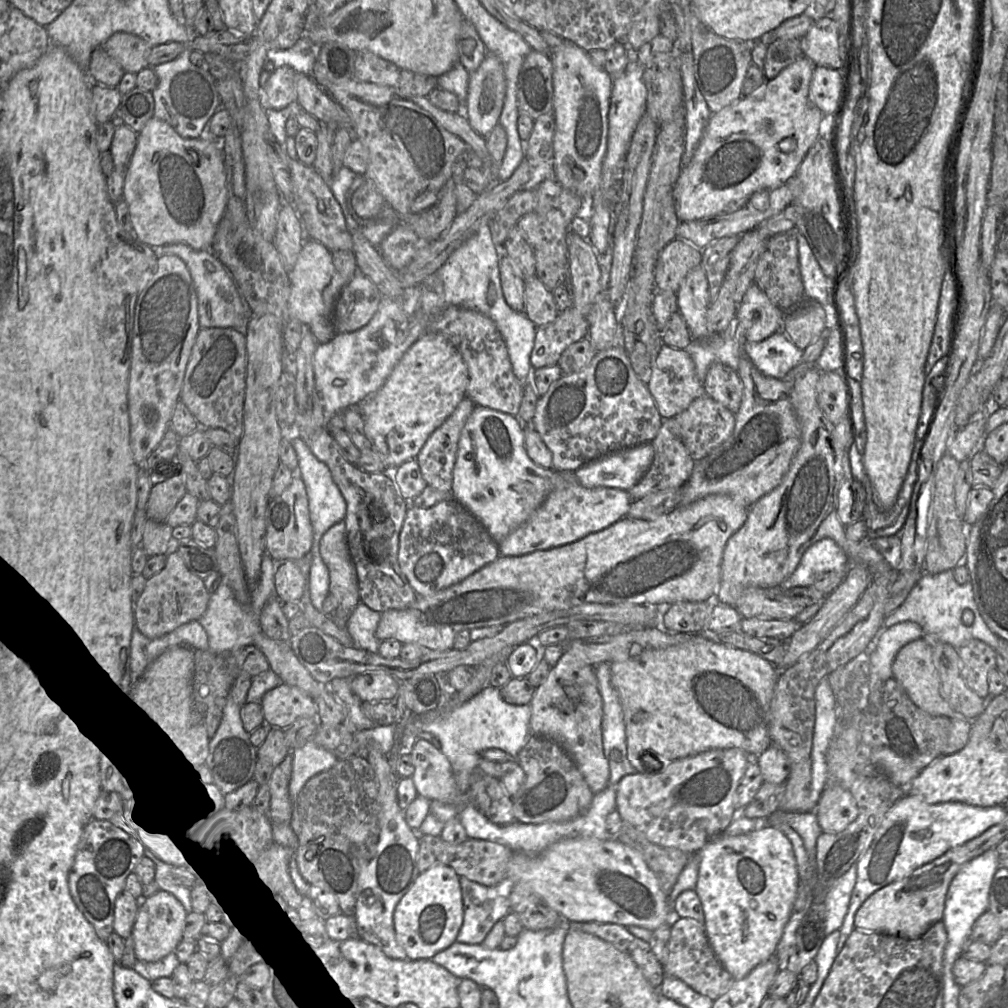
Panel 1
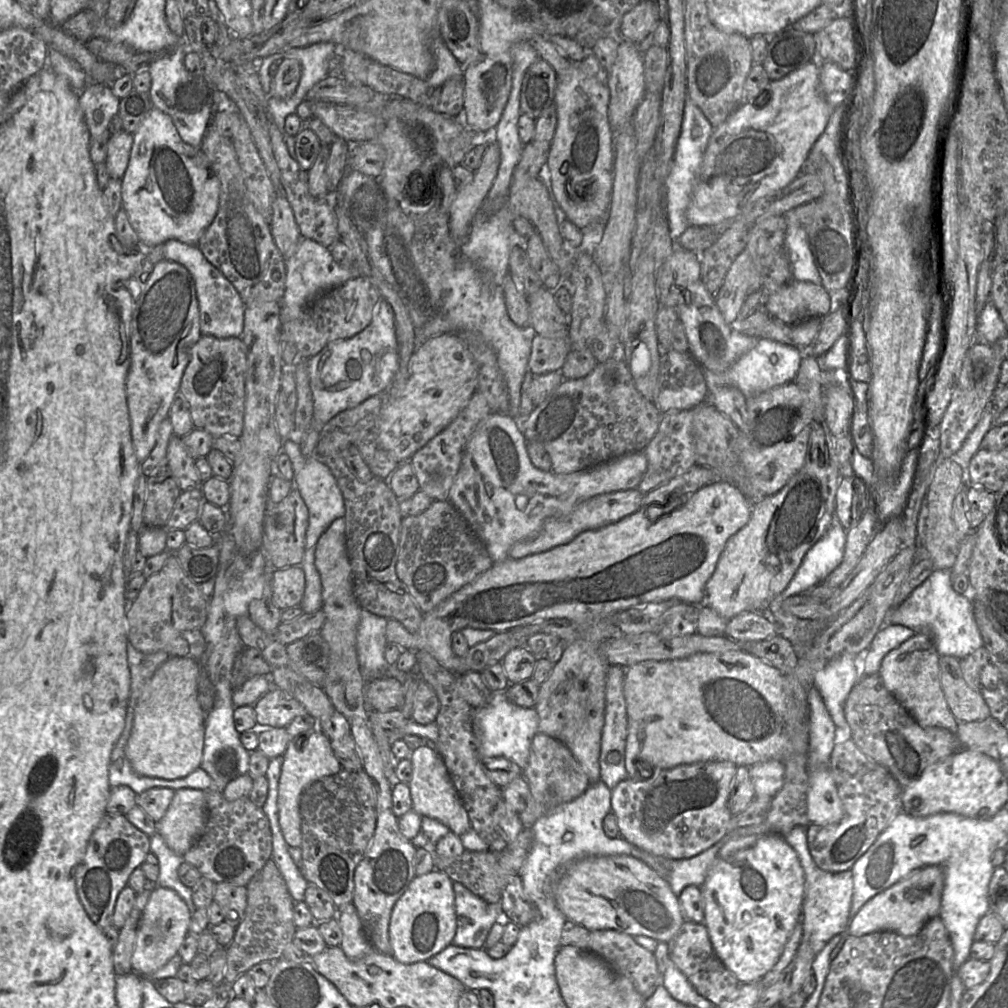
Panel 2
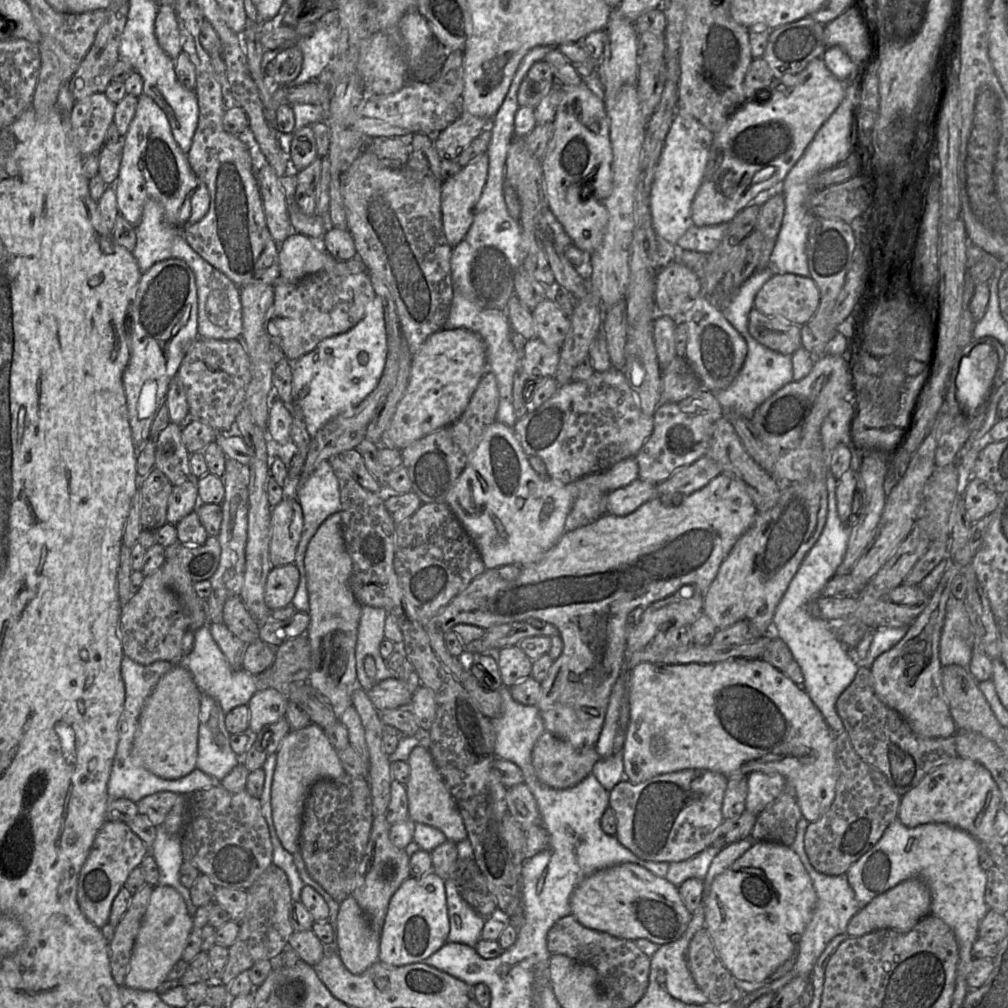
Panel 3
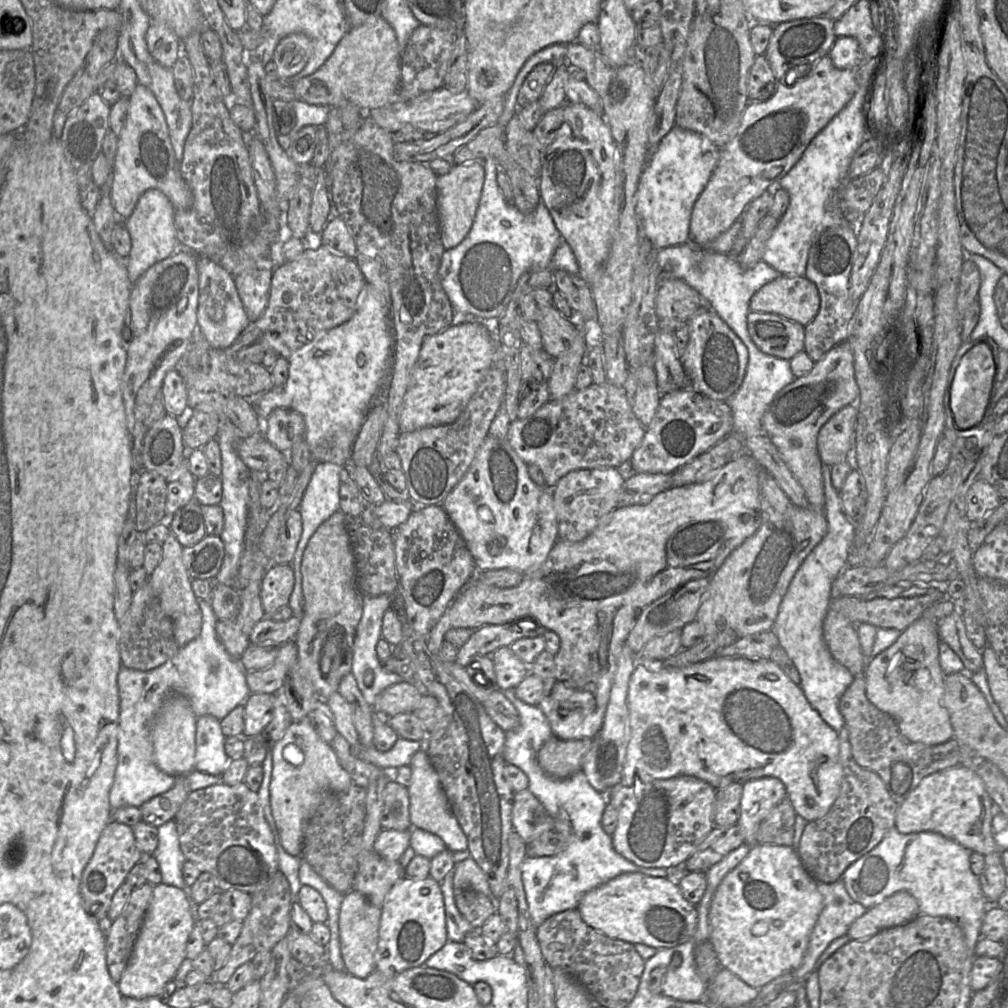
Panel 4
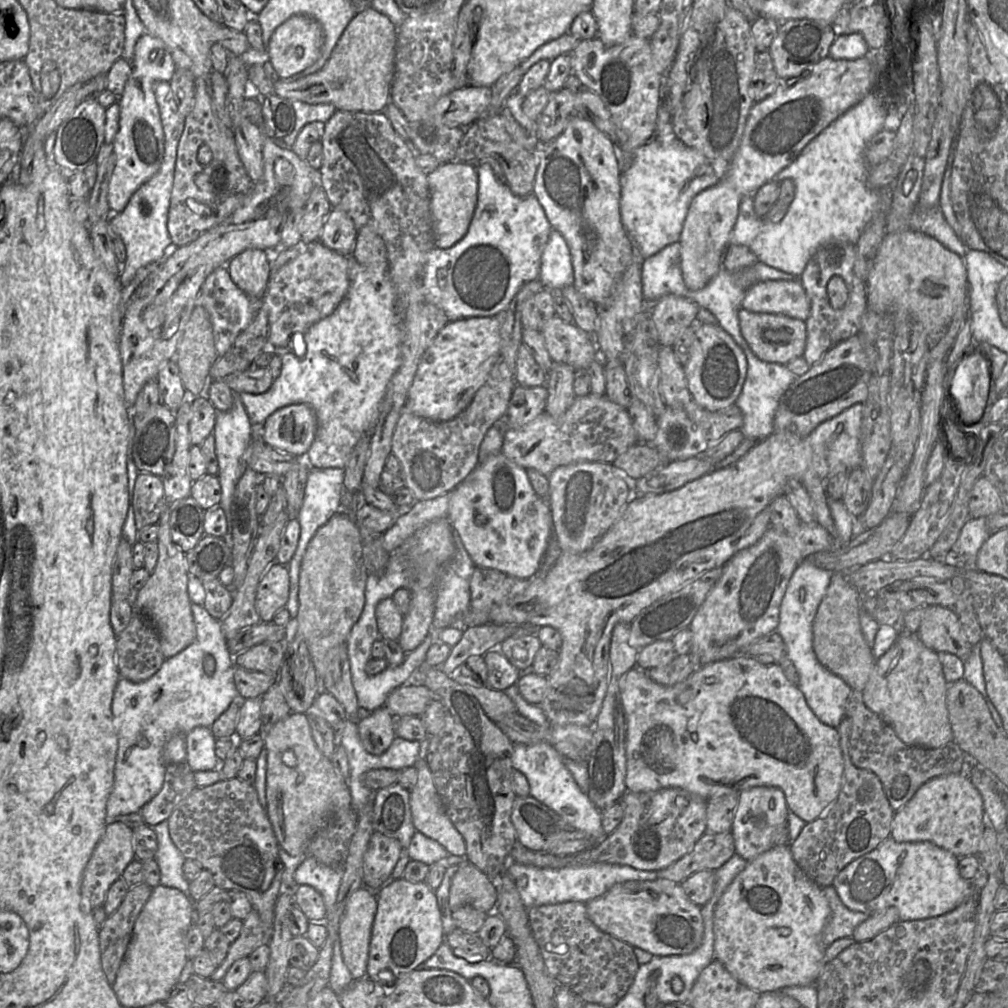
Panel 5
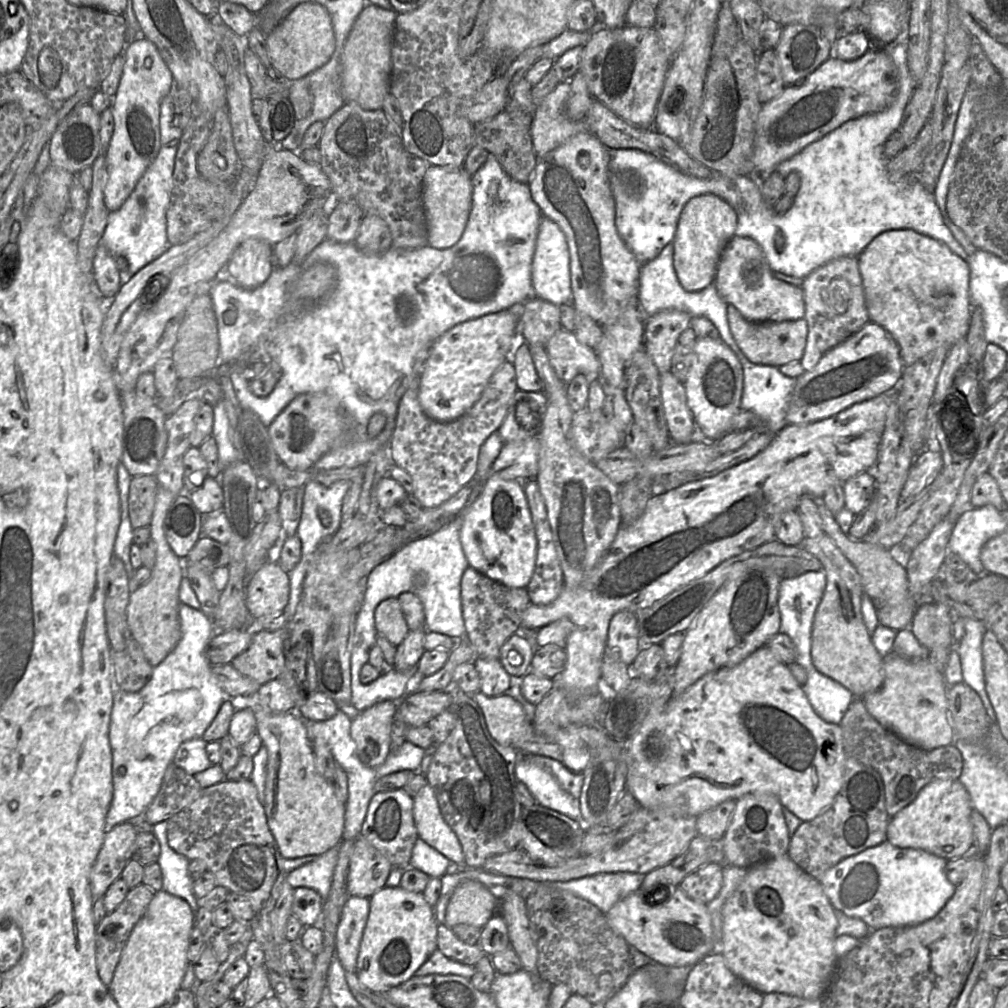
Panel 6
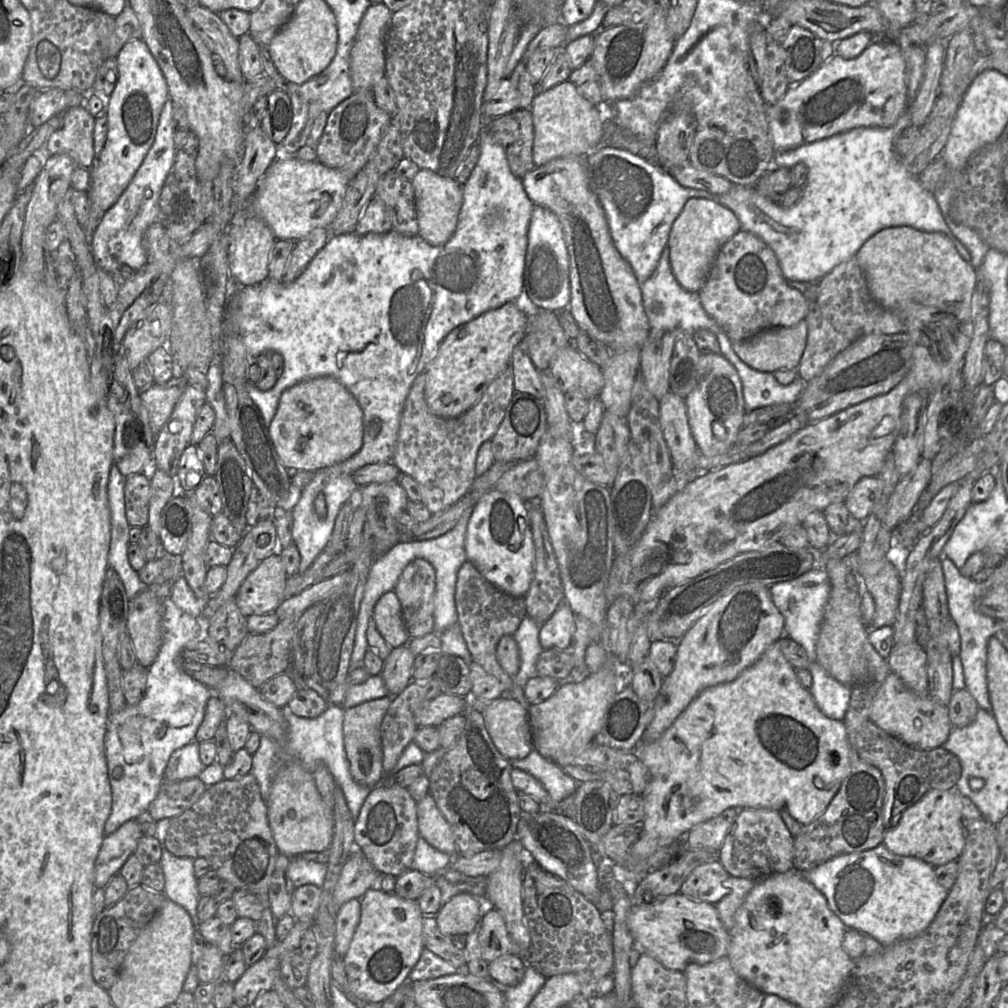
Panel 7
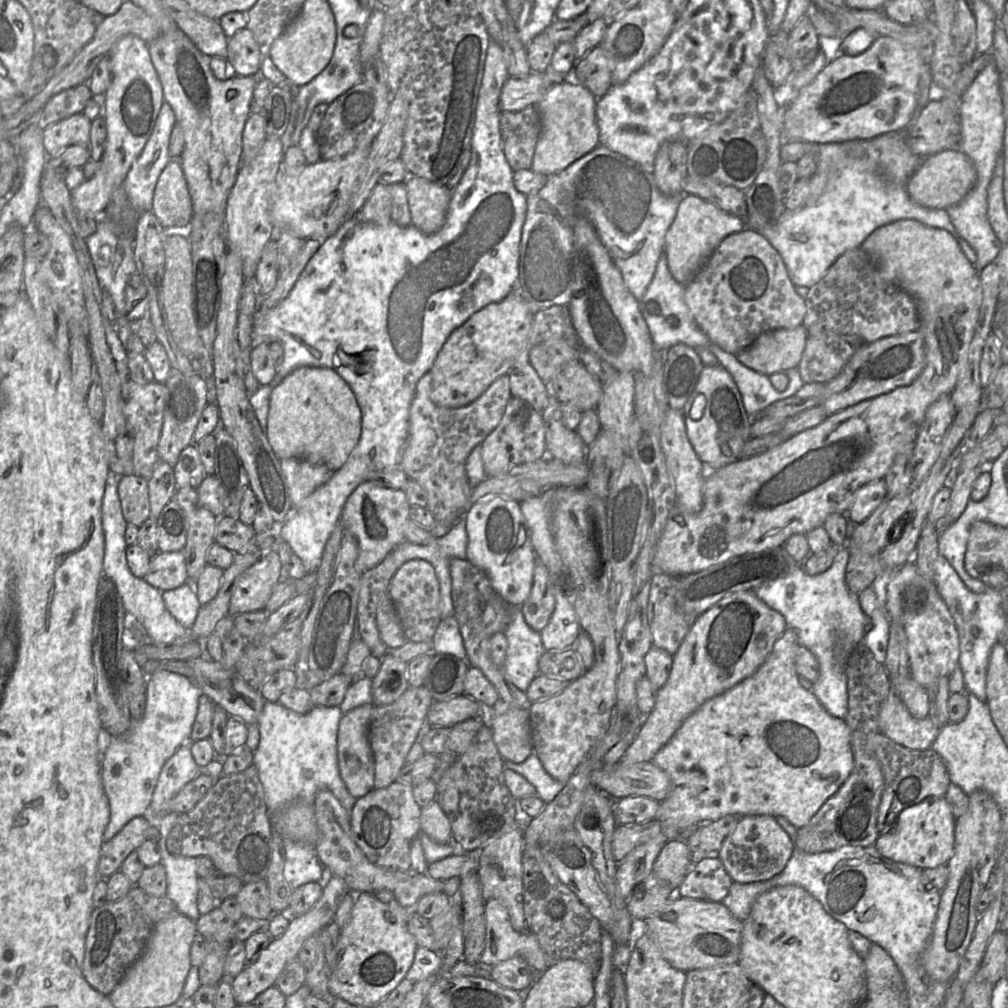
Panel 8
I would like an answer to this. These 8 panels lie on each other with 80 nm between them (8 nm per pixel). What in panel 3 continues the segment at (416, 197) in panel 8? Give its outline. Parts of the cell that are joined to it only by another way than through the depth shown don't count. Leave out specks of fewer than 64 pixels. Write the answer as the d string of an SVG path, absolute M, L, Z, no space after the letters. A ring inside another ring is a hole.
M488 155L479 157L463 167L456 175L446 179L441 187L441 211L443 230L449 245L455 248L468 233L475 214L475 208L482 196L488 176Z

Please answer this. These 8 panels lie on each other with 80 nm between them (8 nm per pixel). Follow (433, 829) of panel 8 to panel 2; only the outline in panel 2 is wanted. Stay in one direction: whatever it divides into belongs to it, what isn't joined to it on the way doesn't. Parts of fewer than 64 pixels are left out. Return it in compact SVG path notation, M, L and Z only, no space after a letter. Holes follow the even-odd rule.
M419 746L411 753L412 777L409 781L412 809L422 817L436 819L458 836L471 828L467 811L453 785L441 755L428 746Z

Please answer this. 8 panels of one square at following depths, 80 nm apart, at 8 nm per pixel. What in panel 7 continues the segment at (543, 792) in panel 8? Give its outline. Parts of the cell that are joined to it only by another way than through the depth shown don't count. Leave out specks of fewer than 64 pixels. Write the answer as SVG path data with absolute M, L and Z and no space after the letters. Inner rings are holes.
M533 749L525 758L510 760L512 768L523 770L538 779L555 804L574 794L579 783L556 762Z

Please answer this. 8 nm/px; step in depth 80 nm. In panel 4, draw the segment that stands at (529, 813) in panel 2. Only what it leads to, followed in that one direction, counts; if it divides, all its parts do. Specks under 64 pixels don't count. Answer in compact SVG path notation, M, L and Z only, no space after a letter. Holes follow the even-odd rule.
M553 735L538 751L538 765L553 779L567 779L581 771L583 759L590 751L592 742L593 739L562 740Z

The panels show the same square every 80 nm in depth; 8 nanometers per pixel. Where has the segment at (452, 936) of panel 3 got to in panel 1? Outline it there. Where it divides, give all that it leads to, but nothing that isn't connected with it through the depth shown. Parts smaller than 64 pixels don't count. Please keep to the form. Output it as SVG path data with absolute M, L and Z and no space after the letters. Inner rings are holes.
M460 877L463 899L463 924L456 942L481 944L494 924L510 912L507 889L502 886L484 886L466 877Z

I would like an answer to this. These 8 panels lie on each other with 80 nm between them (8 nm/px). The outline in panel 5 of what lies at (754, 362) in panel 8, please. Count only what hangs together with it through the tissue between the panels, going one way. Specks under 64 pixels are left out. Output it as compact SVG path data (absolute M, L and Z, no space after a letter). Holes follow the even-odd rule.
M743 308L738 311L738 319L742 336L760 360L786 365L803 356L807 334L805 321L777 314L753 313Z

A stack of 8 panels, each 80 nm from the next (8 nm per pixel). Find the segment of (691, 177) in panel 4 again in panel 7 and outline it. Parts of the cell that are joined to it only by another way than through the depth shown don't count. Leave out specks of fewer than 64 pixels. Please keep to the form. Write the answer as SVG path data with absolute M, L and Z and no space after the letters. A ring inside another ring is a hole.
M602 144L586 157L589 183L597 195L608 221L615 247L631 265L640 283L644 283L655 271L664 248L668 245L669 235L674 221L690 198L712 200L710 192L681 186L663 167L641 155L621 148Z

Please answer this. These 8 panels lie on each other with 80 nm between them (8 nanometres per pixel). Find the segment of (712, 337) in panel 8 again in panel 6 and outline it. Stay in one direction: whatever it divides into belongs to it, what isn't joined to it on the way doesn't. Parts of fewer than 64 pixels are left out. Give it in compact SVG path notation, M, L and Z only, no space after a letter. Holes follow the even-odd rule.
M741 236L732 237L722 252L713 283L720 297L728 305L734 306L748 321L795 321L805 316L805 302L802 287L794 286L776 279L763 250L759 244L751 238Z

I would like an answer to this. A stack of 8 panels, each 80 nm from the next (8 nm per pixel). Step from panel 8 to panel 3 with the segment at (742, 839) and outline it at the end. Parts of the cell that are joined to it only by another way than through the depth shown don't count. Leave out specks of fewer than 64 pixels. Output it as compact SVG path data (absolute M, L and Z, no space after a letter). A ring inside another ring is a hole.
M754 771L747 775L745 811L759 815L779 797L785 786L785 778L778 773Z

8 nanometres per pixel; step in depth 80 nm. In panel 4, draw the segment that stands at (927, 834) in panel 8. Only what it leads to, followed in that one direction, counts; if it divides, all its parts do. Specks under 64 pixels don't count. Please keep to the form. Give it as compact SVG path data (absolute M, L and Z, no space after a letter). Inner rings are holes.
M958 765L926 776L899 805L894 827L902 834L936 832L986 856L999 849L992 830L993 803L982 779Z

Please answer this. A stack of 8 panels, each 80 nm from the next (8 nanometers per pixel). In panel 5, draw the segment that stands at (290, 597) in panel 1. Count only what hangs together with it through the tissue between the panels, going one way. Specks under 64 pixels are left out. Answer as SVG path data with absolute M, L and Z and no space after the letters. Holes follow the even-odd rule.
M274 562L263 574L256 593L255 607L260 616L261 621L272 621L275 614L285 608L290 592L290 577L288 566Z

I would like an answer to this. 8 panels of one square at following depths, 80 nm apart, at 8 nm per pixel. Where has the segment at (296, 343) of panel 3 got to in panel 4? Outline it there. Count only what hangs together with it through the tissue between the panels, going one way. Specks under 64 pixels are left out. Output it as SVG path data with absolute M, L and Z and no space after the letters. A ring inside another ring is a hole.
M309 243L296 259L275 267L264 312L248 324L226 352L240 361L252 363L261 363L264 353L271 350L288 359L317 335L350 320L365 284L354 259L337 254L324 245Z

